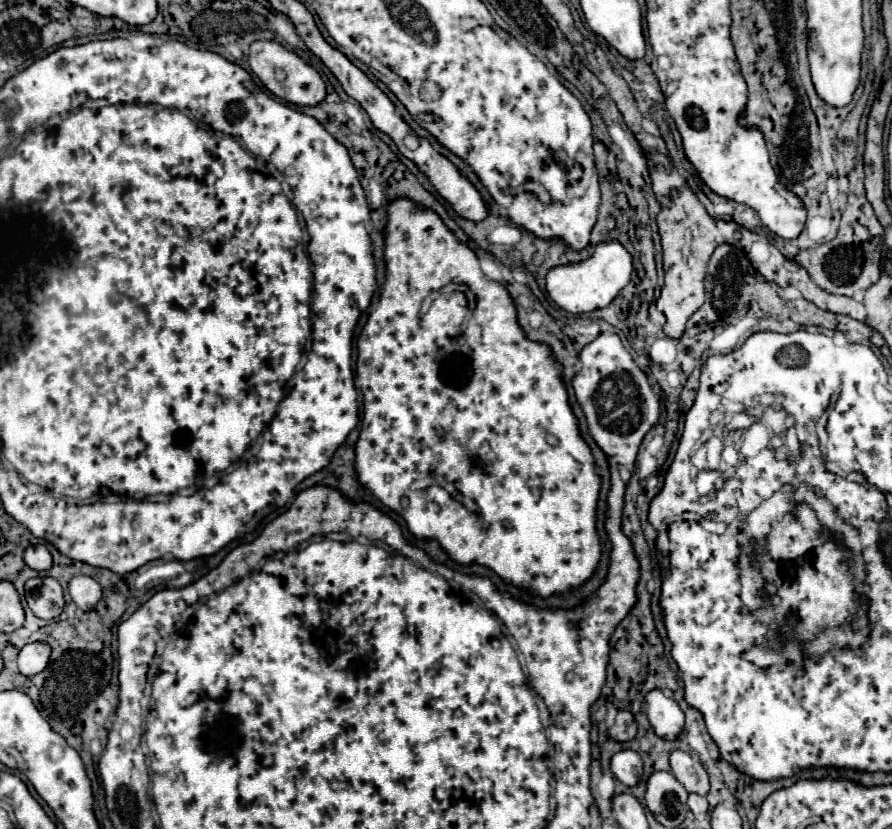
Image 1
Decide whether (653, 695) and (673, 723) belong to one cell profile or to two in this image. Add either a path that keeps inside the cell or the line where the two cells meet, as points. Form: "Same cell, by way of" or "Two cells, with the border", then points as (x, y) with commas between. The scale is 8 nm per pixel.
Same cell, by way of (666, 709)

